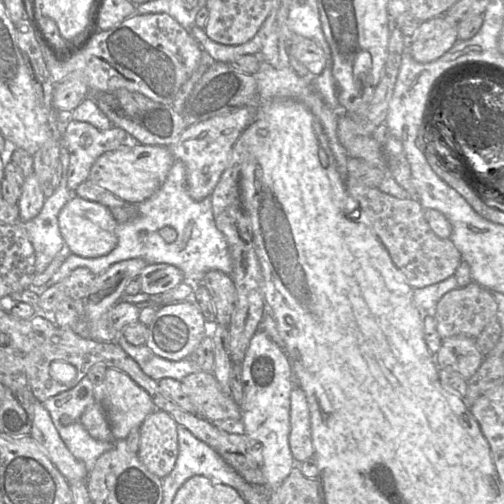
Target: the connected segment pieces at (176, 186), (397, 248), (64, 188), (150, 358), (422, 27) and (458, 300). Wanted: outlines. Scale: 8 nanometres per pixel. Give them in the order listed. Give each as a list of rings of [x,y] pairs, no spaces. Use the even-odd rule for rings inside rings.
[[[175,160],[163,184],[148,199],[136,205],[137,215],[124,223],[118,223],[115,233],[117,246],[109,254],[97,258],[85,258],[70,253],[47,283],[47,288],[64,278],[78,267],[85,267],[95,276],[105,272],[117,262],[141,258],[148,264],[169,264],[179,268],[185,282],[198,284],[211,270],[218,270],[230,275],[232,260],[224,235],[217,229],[213,217],[211,197],[201,201],[193,200],[186,185],[185,165]],[[162,227],[171,227],[176,231],[176,239],[168,243],[159,234]]]
[[[350,178],[345,179],[347,198],[345,203],[346,218],[371,228],[386,247],[395,266],[404,274],[406,282],[413,288],[423,288],[454,275],[462,261],[462,256],[453,242],[447,238],[439,238],[430,228],[424,217],[424,209],[416,199],[398,199],[394,196],[371,188]]]
[[[63,173],[59,185],[55,188],[53,194],[46,198],[40,212],[28,222],[22,223],[35,251],[36,273],[42,273],[66,245],[59,229],[58,216],[72,196],[72,192],[68,188],[67,173]]]
[[[121,334],[113,342],[119,343],[141,370],[156,381],[170,378],[180,382],[184,377],[199,372],[198,367],[189,358],[180,361],[164,359],[155,355],[145,344],[140,346],[130,344]]]
[[[444,15],[420,23],[411,38],[407,39],[407,49],[414,60],[429,63],[443,56],[458,41],[457,24]]]
[[[476,282],[453,289],[442,296],[434,309],[437,332],[442,339],[453,336],[476,338],[497,314],[497,303],[492,292]]]

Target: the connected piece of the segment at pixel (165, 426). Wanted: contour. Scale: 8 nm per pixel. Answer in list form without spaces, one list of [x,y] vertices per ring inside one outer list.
[[[154,408],[139,426],[139,433],[139,460],[150,473],[163,479],[178,456],[177,423],[168,413]]]

